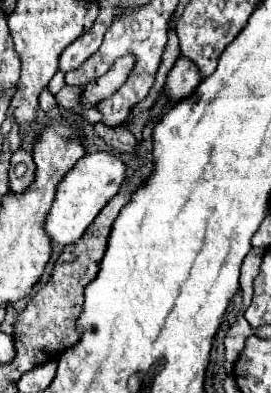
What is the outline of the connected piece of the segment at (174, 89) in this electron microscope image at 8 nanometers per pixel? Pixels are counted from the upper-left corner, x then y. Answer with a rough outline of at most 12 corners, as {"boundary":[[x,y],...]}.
{"boundary":[[179,57],[165,89],[171,101],[185,99],[201,81],[199,67]]}

